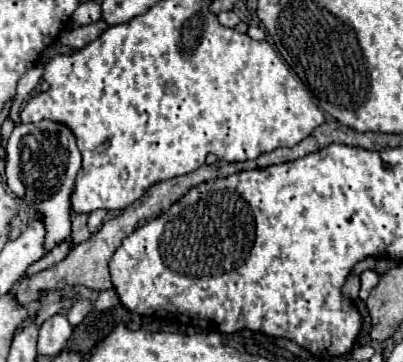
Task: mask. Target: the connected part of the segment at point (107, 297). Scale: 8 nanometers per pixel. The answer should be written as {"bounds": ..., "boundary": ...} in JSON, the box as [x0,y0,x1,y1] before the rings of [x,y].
{"bounds":[94,288,120,311],"boundary":[[[111,288],[99,293],[97,300],[94,303],[94,308],[98,311],[105,311],[111,309],[120,303],[116,291]]]}

